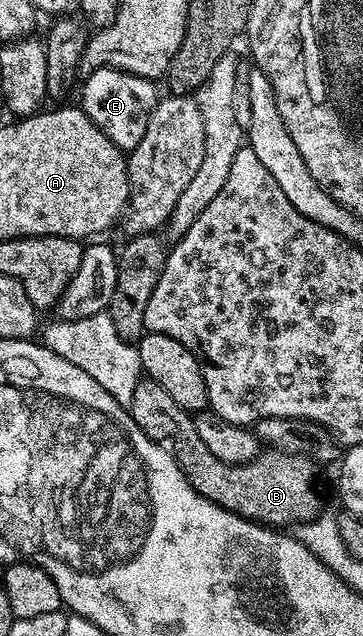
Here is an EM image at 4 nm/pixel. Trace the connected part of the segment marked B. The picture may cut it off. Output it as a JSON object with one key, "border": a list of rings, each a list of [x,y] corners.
{"border":[[[140,378],[137,382],[129,411],[139,429],[154,444],[162,444],[175,459],[189,486],[193,486],[199,496],[213,501],[219,508],[265,526],[281,526],[277,524],[311,518],[320,511],[319,496],[315,493],[316,465],[308,457],[282,456],[279,452],[267,450],[249,464],[221,462],[221,458],[213,458],[205,442],[201,442],[201,434],[197,434],[192,413],[181,410],[181,406],[177,406],[177,402],[165,394],[162,386],[146,378]]]}

